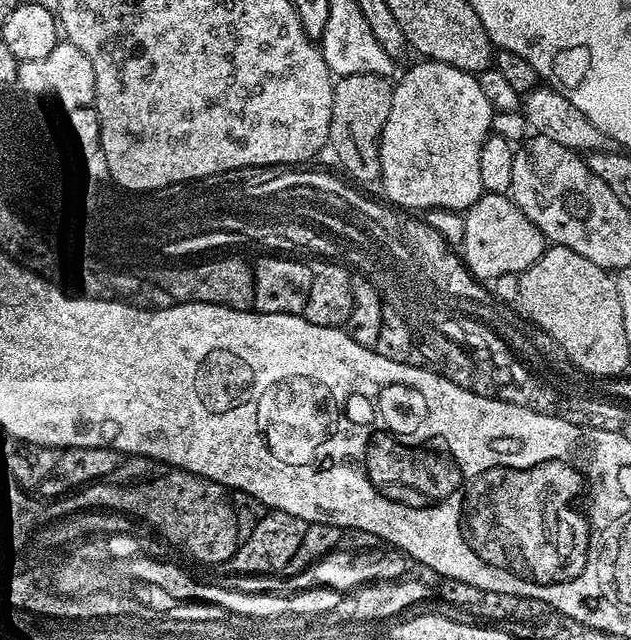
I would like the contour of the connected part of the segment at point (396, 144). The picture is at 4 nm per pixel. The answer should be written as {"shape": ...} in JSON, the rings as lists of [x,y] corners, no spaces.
{"shape":[[[422,59],[394,85],[391,111],[378,144],[381,165],[380,184],[386,188],[385,200],[399,210],[449,209],[465,211],[478,202],[484,190],[480,183],[480,151],[491,132],[494,109],[482,90],[479,78],[446,62]]]}

